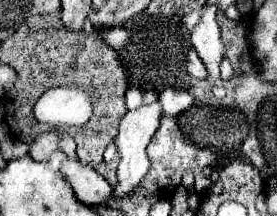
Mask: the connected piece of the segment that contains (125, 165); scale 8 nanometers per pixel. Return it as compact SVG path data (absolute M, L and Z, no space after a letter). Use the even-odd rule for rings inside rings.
M145 91L143 94L143 103L145 105L139 107L139 109L135 109L135 111L127 111L127 113L121 117L121 121L119 121L119 133L117 133L117 137L115 137L116 156L119 165L117 167L117 183L115 183L111 197L128 199L128 197L134 197L136 194L149 197L149 195L143 195L141 191L135 191L135 189L145 181L145 177L147 177L147 173L149 173L149 169L151 169L151 160L147 157L147 145L149 145L153 133L157 131L159 119L161 119L161 115L163 115L163 111L161 111L161 107L159 107L159 103L156 101L157 99L157 91Z

